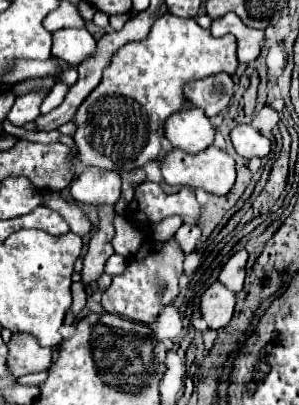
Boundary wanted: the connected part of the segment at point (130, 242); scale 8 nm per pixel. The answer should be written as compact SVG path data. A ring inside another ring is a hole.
M115 215L115 221L113 221L113 223L115 223L113 249L115 249L119 255L123 255L125 259L131 259L131 255L133 255L135 251L139 251L145 235L139 233L139 231L135 231L135 229L129 225L129 221L127 221L125 217L121 217L121 215Z

